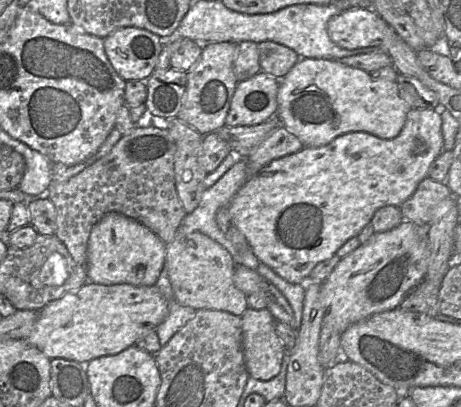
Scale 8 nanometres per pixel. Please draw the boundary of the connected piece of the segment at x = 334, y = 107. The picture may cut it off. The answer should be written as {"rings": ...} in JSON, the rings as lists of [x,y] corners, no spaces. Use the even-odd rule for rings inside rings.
{"rings":[[[300,58],[298,62],[290,69],[290,71],[281,80],[279,80],[277,116],[281,124],[300,139],[304,147],[325,146],[338,136],[359,131],[372,134],[382,139],[395,138],[403,129],[407,120],[407,115],[411,109],[413,109],[413,107],[412,102],[409,102],[409,93],[400,89],[400,86],[396,81],[388,81],[382,78],[375,78],[364,70],[347,66],[336,59]]]}

